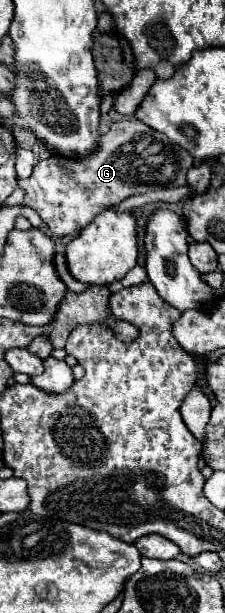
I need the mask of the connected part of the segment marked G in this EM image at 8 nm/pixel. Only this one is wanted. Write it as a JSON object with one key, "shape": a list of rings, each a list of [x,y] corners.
{"shape":[[[120,120],[110,126],[106,134],[102,134],[98,146],[92,154],[86,158],[66,158],[66,156],[50,156],[46,160],[40,160],[34,166],[34,172],[26,180],[18,180],[18,186],[24,190],[22,206],[30,206],[38,216],[48,224],[50,232],[56,236],[70,236],[80,232],[96,214],[100,214],[104,208],[110,208],[114,204],[120,204],[122,200],[144,194],[148,190],[162,190],[170,186],[184,186],[186,184],[186,172],[190,170],[194,158],[188,150],[178,148],[172,144],[164,134],[152,130],[150,126],[142,124],[140,120]]]}

